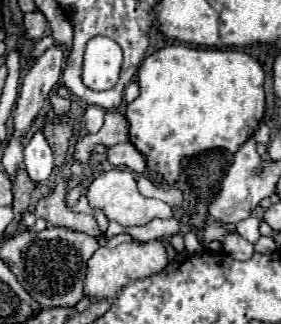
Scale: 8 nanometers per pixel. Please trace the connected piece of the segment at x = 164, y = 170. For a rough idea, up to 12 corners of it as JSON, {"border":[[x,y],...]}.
{"border":[[171,44],[143,60],[131,144],[167,182],[235,154],[265,114],[241,50]]}

